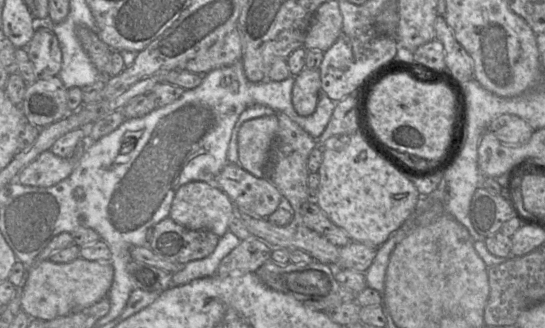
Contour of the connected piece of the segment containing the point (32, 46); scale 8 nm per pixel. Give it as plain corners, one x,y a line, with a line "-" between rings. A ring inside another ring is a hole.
50,26
36,28
24,49
34,65
38,78
58,75
62,65
62,51

